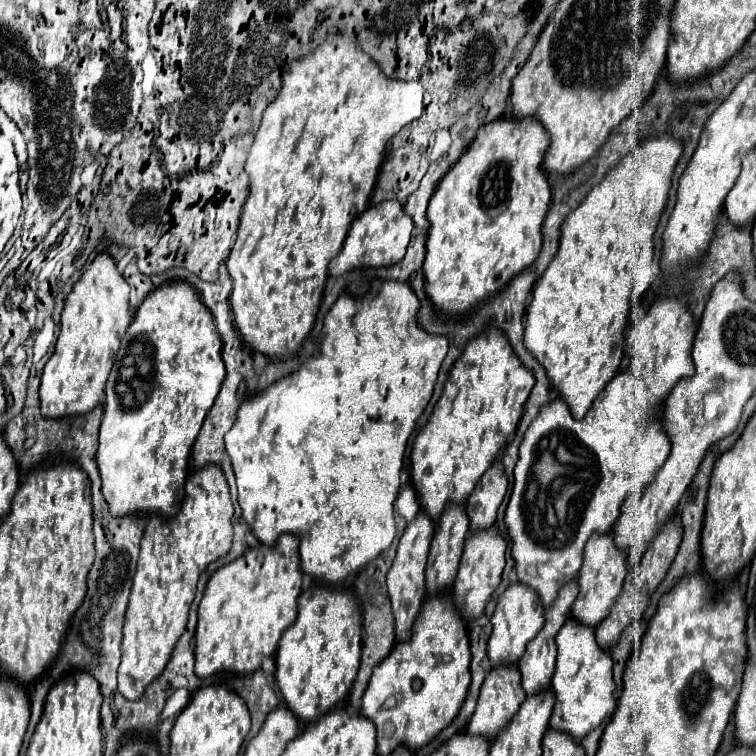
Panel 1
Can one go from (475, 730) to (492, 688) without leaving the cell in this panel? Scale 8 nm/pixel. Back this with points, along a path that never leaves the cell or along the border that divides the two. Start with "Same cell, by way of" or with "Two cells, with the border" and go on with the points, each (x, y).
Same cell, by way of (481, 707)

